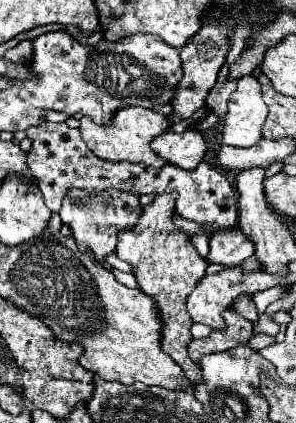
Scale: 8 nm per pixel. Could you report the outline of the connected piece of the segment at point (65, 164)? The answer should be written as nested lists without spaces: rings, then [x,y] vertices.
[[[43,121],[37,127],[29,127],[27,137],[31,139],[31,149],[27,153],[27,167],[37,177],[43,199],[53,213],[59,211],[59,205],[69,187],[79,187],[87,191],[105,191],[113,187],[113,189],[131,191],[137,195],[161,195],[161,193],[177,191],[175,209],[185,219],[207,223],[213,229],[225,229],[237,223],[235,191],[229,179],[217,169],[213,169],[209,163],[201,163],[197,169],[185,171],[169,163],[165,163],[163,167],[151,167],[145,163],[105,161],[105,159],[99,159],[85,145],[85,141],[79,135],[79,129],[67,127],[67,123]]]

